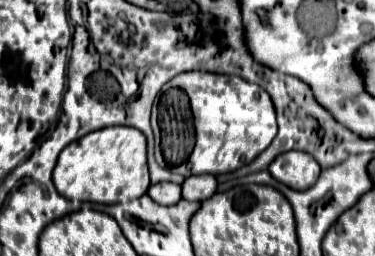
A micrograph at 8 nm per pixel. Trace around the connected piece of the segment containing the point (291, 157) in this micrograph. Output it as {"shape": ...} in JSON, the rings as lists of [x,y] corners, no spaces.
{"shape":[[[288,151],[278,155],[268,171],[272,177],[296,191],[304,191],[312,187],[320,175],[320,165],[304,151]]]}

